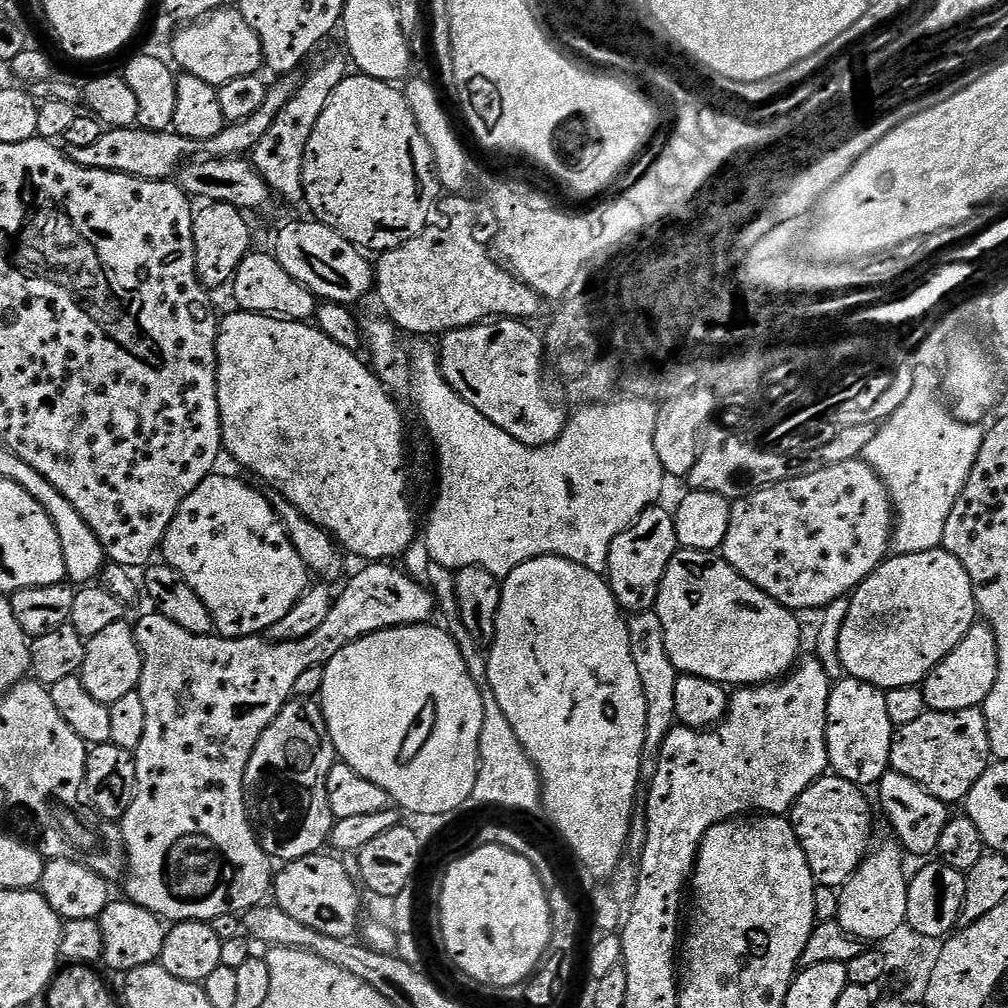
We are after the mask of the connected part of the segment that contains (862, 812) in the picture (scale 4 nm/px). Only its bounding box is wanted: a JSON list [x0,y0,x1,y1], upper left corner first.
[792,774,873,888]

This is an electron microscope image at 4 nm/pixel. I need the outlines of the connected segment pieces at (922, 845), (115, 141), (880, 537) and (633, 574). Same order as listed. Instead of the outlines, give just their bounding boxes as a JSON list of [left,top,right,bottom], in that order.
[[880,770,950,857],[70,74,297,180],[722,458,894,614],[606,506,678,614]]

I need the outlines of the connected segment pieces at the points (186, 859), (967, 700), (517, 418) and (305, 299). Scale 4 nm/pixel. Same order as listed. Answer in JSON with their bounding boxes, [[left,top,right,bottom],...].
[[118,562,436,922],[922,622,998,712],[438,318,566,448],[230,250,318,322]]

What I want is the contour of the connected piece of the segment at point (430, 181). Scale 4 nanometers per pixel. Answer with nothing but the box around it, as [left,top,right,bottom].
[302,74,442,254]

